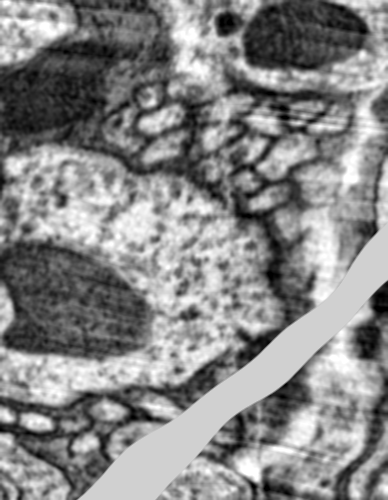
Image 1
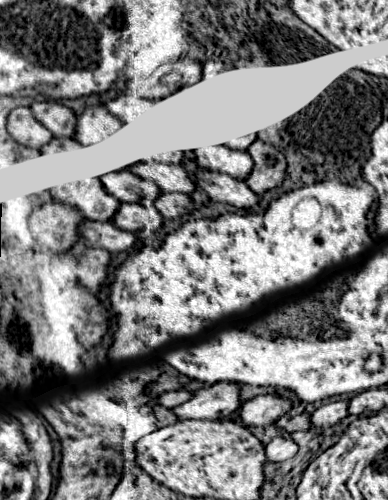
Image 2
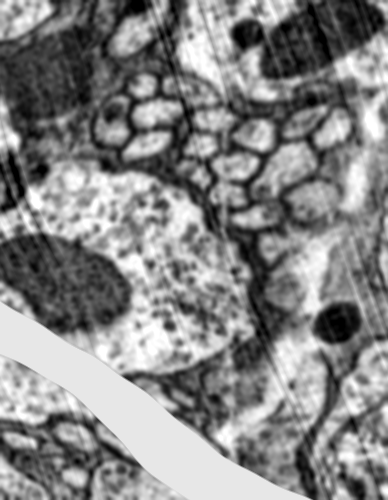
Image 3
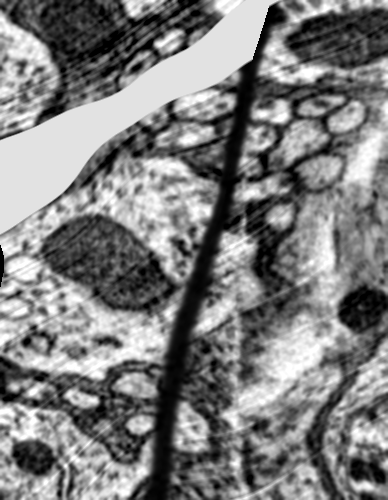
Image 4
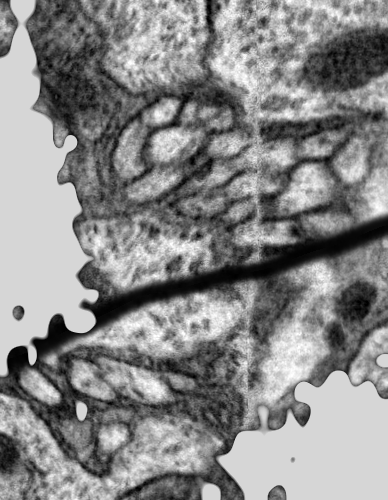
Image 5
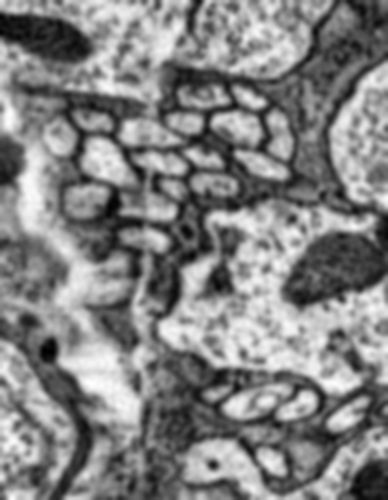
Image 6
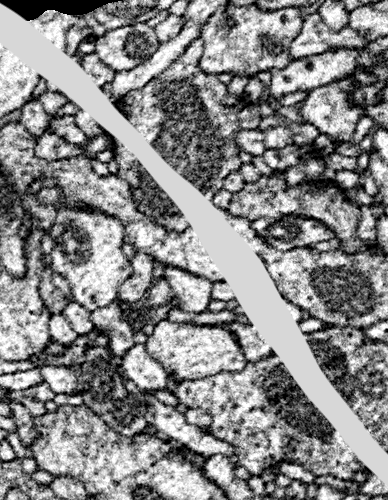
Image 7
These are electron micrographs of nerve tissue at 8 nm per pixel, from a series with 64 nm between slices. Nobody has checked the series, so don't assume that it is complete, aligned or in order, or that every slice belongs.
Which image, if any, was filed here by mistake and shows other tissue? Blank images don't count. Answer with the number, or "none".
7

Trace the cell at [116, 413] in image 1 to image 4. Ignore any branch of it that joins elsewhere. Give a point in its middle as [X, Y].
[134, 384]

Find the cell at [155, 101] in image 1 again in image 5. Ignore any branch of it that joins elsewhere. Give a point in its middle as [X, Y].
[164, 112]

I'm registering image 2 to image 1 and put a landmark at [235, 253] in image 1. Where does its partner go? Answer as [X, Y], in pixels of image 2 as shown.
[144, 289]

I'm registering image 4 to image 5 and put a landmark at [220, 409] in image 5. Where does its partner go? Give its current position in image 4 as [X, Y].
[203, 394]

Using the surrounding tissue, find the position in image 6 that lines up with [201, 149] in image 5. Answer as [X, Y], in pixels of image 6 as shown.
[205, 125]

